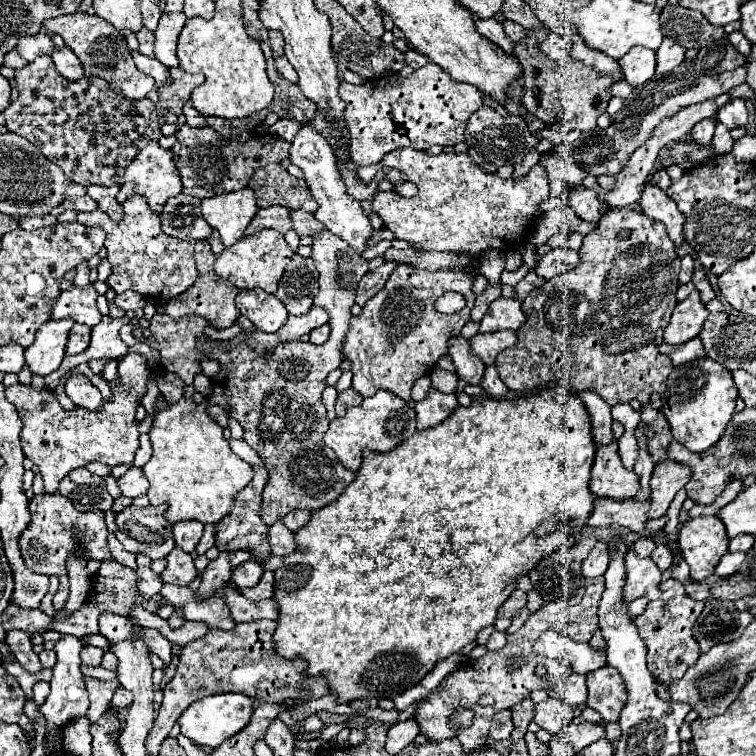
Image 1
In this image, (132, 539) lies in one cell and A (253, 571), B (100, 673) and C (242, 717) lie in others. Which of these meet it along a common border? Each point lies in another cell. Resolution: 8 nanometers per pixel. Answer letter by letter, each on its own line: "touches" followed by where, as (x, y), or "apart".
A: apart
B: apart
C: apart

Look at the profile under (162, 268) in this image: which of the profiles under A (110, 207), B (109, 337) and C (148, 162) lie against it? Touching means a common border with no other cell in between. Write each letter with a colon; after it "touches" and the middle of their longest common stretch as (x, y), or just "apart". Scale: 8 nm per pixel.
A: touches (110, 216)
B: apart
C: touches (146, 201)

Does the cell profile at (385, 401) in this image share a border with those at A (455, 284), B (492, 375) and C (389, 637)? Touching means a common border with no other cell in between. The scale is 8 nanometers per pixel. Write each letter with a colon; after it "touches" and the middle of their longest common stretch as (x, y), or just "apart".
A: touches (388, 391)
B: apart
C: touches (383, 452)

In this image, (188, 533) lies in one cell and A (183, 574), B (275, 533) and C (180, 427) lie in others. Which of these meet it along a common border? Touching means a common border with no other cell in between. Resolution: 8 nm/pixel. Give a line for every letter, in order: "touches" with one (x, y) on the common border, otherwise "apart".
A: touches (183, 549)
B: apart
C: touches (189, 520)

